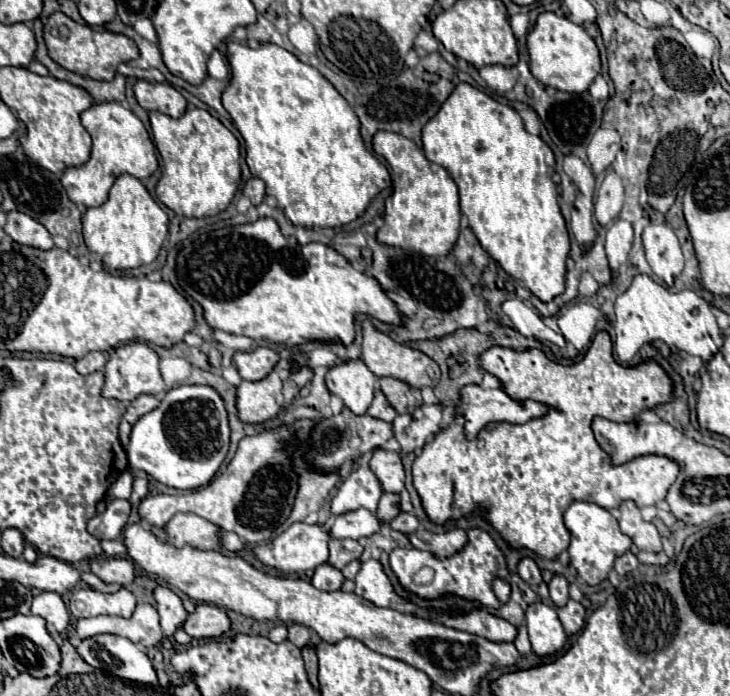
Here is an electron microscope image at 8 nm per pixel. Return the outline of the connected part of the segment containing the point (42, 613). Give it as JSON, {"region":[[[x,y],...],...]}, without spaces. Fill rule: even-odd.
{"region":[[[49,591],[39,593],[33,599],[31,613],[39,615],[39,617],[43,617],[47,621],[47,631],[51,635],[63,633],[67,629],[67,625],[69,625],[69,611],[67,611],[61,595],[57,595],[57,593],[49,593]]]}

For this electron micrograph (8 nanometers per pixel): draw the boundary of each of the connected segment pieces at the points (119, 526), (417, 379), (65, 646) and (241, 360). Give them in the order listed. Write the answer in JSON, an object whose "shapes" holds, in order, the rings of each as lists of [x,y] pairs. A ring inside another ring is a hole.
{"shapes":[[[[113,499],[107,505],[105,513],[95,515],[95,517],[89,519],[87,531],[93,537],[97,537],[99,541],[103,541],[103,539],[119,539],[121,533],[123,533],[123,527],[127,525],[129,511],[131,511],[129,501],[125,501],[125,499]]],[[[365,319],[361,323],[361,329],[363,329],[363,345],[361,345],[363,361],[377,377],[387,377],[387,375],[397,377],[397,379],[409,383],[411,387],[419,387],[419,389],[421,387],[433,387],[441,379],[439,365],[429,355],[425,355],[423,351],[413,349],[405,343],[395,343],[389,335],[375,329],[369,319]]],[[[65,639],[65,643],[61,643],[59,673],[87,673],[87,671],[91,671],[91,665],[83,663],[83,659],[75,651],[75,647]]],[[[255,347],[253,351],[237,351],[233,361],[239,369],[239,375],[247,381],[263,379],[279,361],[279,353],[269,347]]]]}

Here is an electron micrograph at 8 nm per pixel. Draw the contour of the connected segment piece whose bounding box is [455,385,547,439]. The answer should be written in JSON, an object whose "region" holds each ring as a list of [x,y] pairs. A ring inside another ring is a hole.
{"region":[[[467,385],[461,391],[461,403],[455,411],[465,415],[467,439],[475,439],[477,433],[491,421],[527,423],[529,419],[545,415],[547,407],[531,399],[517,403],[503,389],[483,391],[477,385]]]}

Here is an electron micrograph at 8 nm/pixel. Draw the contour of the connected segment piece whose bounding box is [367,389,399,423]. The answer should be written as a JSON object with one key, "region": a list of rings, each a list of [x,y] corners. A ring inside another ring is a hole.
{"region":[[[375,391],[375,399],[373,399],[373,403],[369,405],[369,409],[367,409],[367,413],[371,415],[371,417],[379,417],[379,419],[383,419],[383,421],[393,421],[399,413],[391,407],[391,403],[387,403],[387,399],[383,399],[383,391]]]}

